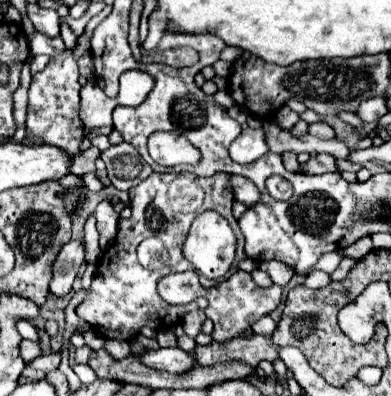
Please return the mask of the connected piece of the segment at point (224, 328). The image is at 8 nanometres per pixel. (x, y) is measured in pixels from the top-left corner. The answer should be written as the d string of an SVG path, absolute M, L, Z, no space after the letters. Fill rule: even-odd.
M240 270L234 272L228 280L216 284L214 288L206 290L206 298L208 298L208 308L206 308L206 316L214 322L214 332L212 338L218 342L224 340L232 340L236 336L240 336L246 328L250 328L260 316L270 314L282 300L282 286L272 284L270 288L258 288L250 276L242 274Z

